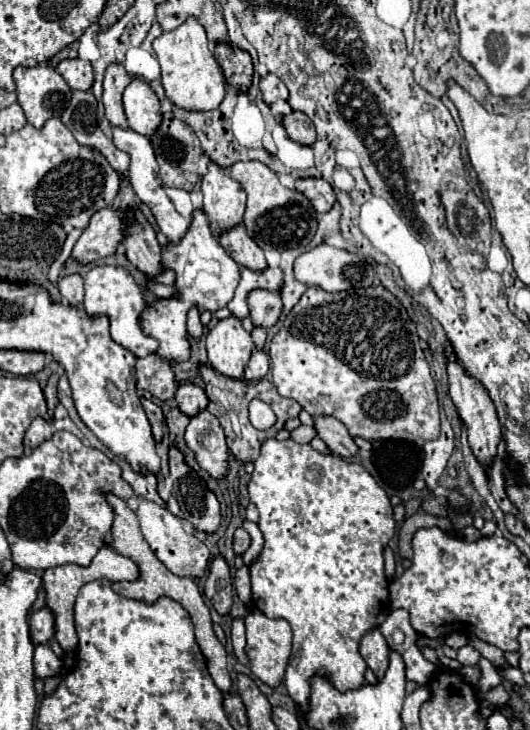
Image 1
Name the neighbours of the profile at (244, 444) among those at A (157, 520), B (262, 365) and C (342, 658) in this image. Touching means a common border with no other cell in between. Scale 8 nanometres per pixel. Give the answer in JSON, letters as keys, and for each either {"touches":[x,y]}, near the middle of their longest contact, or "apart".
{"A":"apart","B":{"touches":[257,380]},"C":{"touches":[261,447]}}

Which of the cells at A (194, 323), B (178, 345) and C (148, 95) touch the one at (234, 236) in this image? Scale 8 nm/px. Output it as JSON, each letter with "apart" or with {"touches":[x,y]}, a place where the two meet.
{"A":"apart","B":{"touches":[227,253]},"C":"apart"}

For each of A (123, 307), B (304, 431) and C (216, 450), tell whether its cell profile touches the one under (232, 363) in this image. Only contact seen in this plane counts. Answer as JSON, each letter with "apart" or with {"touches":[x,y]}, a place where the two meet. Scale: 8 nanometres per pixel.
{"A":"apart","B":"apart","C":"apart"}

